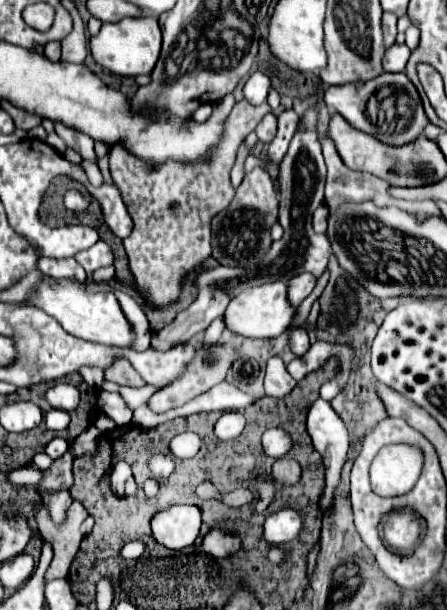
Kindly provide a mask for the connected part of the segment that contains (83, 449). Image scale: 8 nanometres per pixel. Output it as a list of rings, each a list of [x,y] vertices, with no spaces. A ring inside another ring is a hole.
[[[91,425],[83,431],[74,441],[72,441],[72,449],[74,449],[74,457],[82,457],[82,455],[94,455],[98,451],[98,441],[100,441],[100,431]]]

